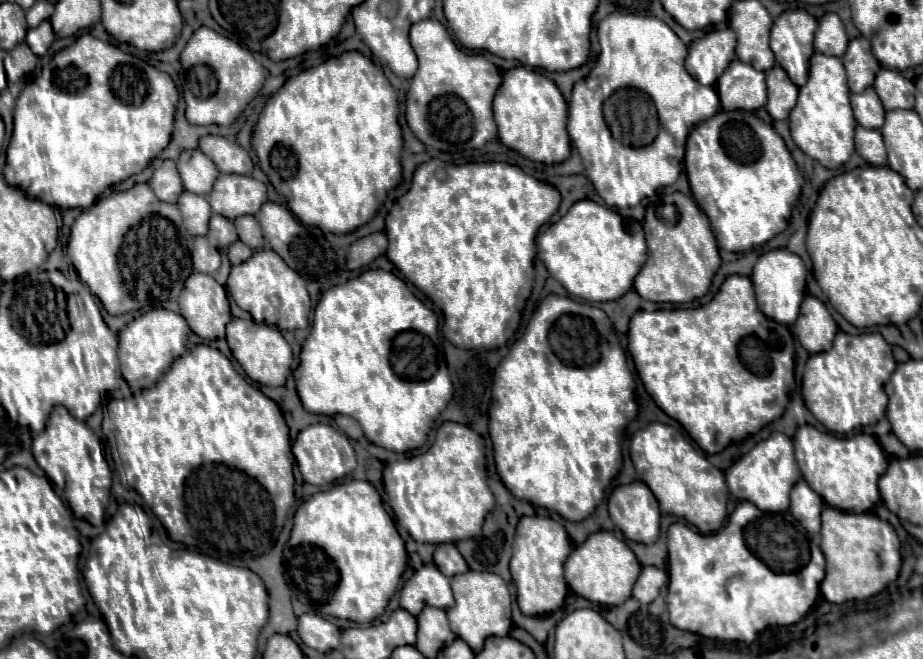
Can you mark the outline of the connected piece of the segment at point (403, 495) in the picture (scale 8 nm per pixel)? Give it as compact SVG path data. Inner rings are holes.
M455 422L439 426L437 440L427 452L385 464L383 485L399 524L415 542L445 544L473 538L495 504L487 486L483 438L469 426Z

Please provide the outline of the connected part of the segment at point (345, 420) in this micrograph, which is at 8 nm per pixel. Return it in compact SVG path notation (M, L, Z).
M335 416L335 422L351 440L359 440L359 442L363 440L363 430L361 430L357 420L353 420L349 416Z

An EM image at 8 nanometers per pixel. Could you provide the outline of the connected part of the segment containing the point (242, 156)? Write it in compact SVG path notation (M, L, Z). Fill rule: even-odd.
M203 136L199 142L199 150L205 152L221 174L233 172L233 174L251 174L253 172L253 160L235 140L227 140L223 136Z

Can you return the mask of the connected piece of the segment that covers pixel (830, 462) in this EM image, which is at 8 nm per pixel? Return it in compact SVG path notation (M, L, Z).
M805 424L793 436L793 444L805 482L825 500L827 506L841 508L845 512L867 512L879 502L877 482L885 474L887 456L873 436L835 436Z

